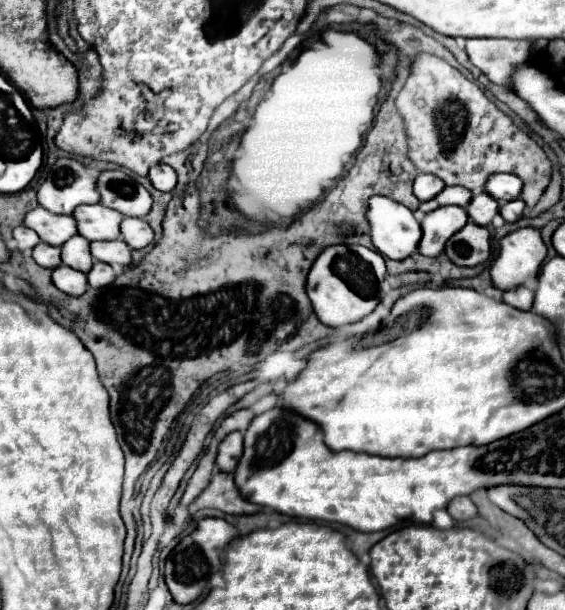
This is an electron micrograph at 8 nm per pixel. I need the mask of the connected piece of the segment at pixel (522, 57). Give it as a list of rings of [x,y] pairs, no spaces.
[[[467,38],[465,50],[471,60],[493,84],[513,90],[511,76],[517,66],[533,62],[533,42],[507,38]]]

